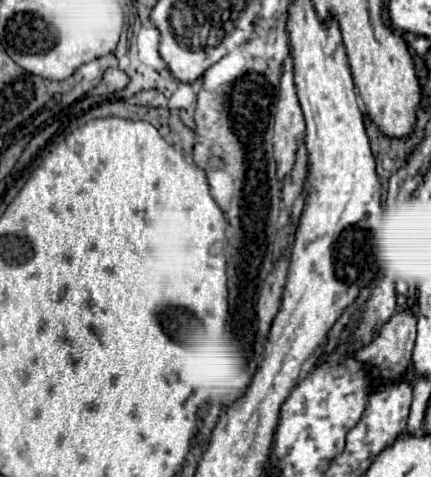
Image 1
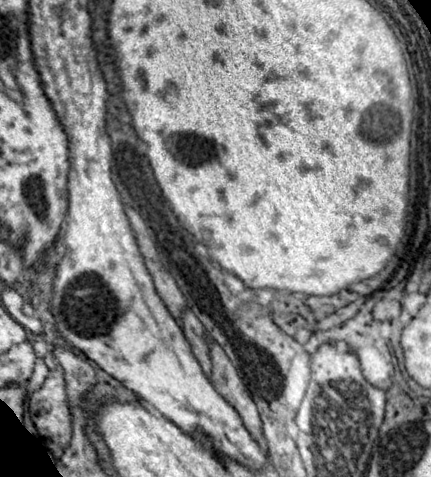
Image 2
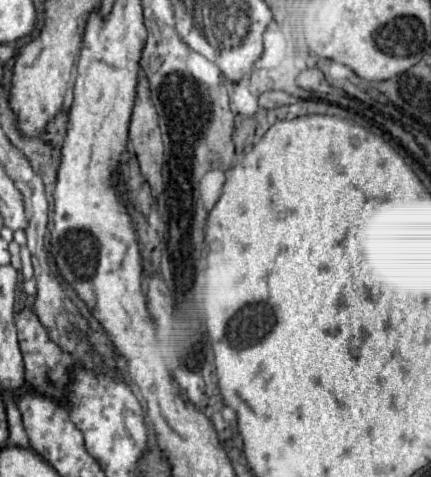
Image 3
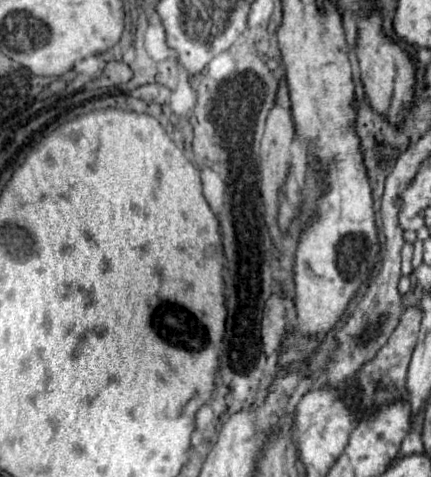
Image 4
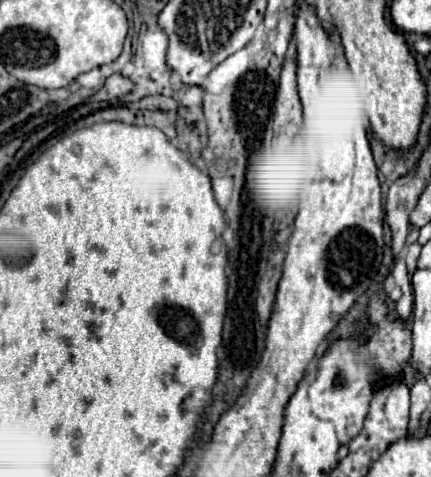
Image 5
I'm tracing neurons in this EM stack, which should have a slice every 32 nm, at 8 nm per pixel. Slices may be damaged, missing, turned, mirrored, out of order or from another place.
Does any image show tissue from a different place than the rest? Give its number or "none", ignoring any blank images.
none

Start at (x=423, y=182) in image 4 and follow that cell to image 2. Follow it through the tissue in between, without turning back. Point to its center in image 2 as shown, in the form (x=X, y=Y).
(x=48, y=410)

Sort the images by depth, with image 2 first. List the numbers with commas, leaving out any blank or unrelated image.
2, 5, 1, 3, 4

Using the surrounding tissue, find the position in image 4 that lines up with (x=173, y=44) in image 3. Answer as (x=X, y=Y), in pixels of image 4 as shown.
(x=252, y=43)

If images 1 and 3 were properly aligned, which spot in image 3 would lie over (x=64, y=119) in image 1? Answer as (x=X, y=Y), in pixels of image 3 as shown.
(x=368, y=115)

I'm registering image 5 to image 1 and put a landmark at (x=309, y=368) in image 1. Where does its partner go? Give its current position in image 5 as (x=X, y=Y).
(x=311, y=369)

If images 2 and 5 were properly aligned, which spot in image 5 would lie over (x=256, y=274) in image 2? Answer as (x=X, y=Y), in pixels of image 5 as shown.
(x=197, y=186)

